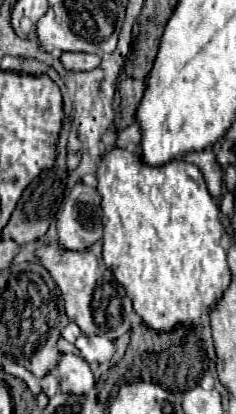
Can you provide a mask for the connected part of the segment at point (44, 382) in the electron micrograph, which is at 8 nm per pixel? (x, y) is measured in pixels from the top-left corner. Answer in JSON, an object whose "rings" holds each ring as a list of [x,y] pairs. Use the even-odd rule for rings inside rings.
{"rings":[[[53,373],[45,375],[39,383],[41,383],[41,389],[43,389],[43,393],[45,393],[47,397],[53,397],[53,395],[57,393],[57,389],[59,389],[59,381],[55,379],[55,375],[53,375]]]}

